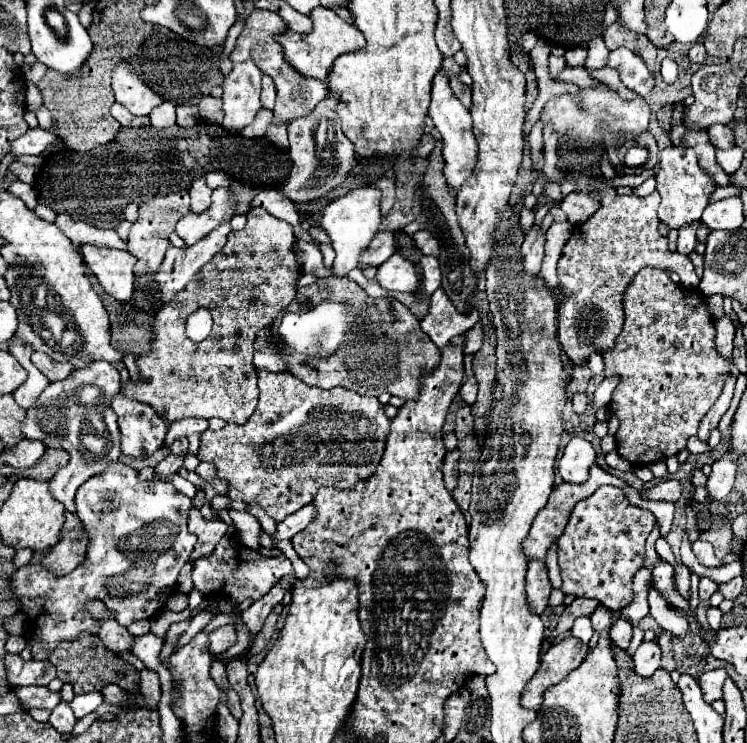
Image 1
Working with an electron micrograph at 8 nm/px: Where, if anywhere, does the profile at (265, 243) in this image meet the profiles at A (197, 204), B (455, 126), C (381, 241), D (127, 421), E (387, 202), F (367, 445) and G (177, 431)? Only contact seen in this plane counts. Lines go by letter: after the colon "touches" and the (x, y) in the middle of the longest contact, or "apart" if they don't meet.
A: apart
B: apart
C: apart
D: touches (143, 403)
E: apart
F: touches (255, 406)
G: touches (190, 417)

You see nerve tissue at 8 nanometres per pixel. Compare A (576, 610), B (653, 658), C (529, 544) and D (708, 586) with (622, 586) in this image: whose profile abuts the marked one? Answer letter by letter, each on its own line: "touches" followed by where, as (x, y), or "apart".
A: touches (590, 598)
B: apart
C: touches (584, 499)
D: apart

